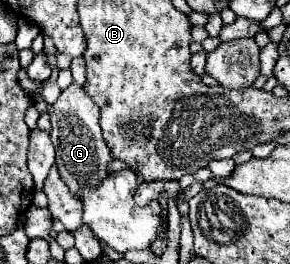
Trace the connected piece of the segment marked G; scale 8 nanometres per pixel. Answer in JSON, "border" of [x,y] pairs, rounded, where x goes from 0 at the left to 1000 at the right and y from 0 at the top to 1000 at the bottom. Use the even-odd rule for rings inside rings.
{"border":[[[248,307],[228,337],[214,337],[186,398],[166,398],[131,360],[117,360],[110,383],[138,428],[152,420],[172,428],[172,458],[179,458],[172,519],[193,557],[193,625],[200,625],[207,670],[248,723],[269,723],[269,708],[290,708],[297,693],[338,693],[352,663],[372,663],[372,617],[386,610],[386,587],[379,587],[379,564],[366,564],[366,542],[352,527],[352,496],[338,466],[345,413],[338,398],[324,398],[324,383],[303,367],[303,352],[276,322]]]}

